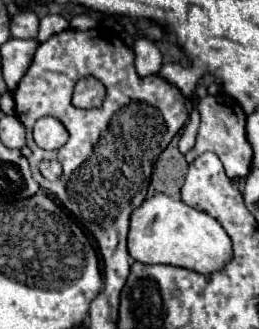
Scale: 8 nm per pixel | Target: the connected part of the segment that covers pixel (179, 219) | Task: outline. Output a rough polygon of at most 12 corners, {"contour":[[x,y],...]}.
{"contour":[[155,194],[131,214],[129,256],[211,274],[233,244],[209,214]]}

